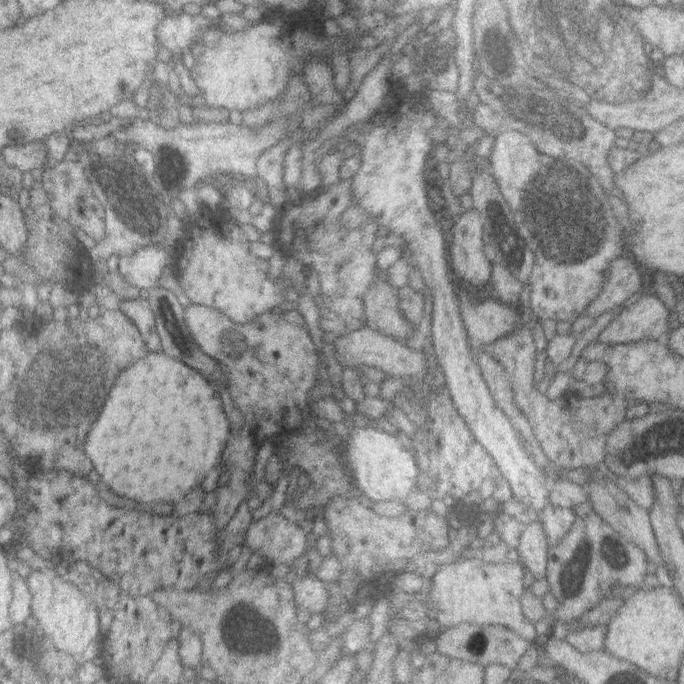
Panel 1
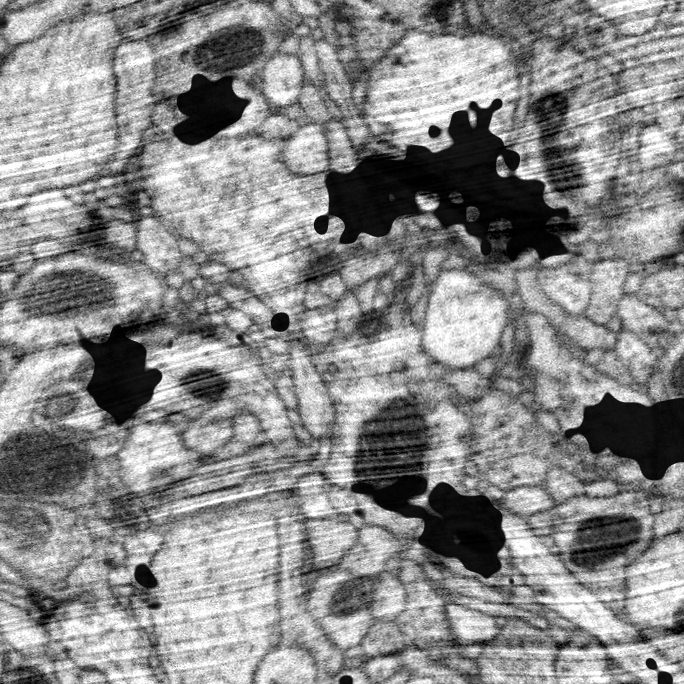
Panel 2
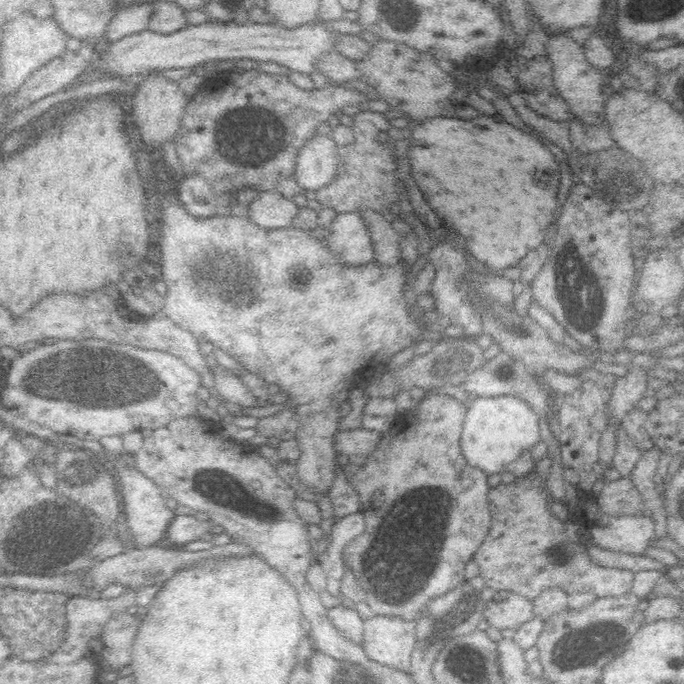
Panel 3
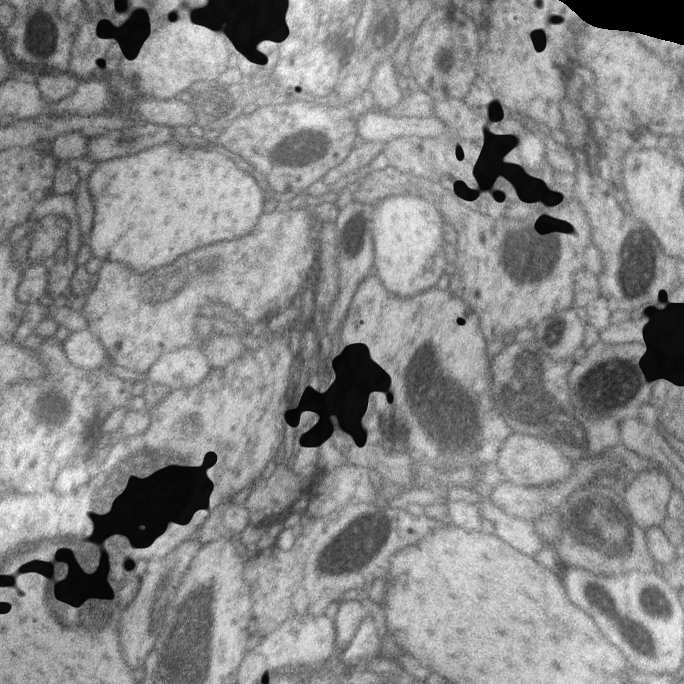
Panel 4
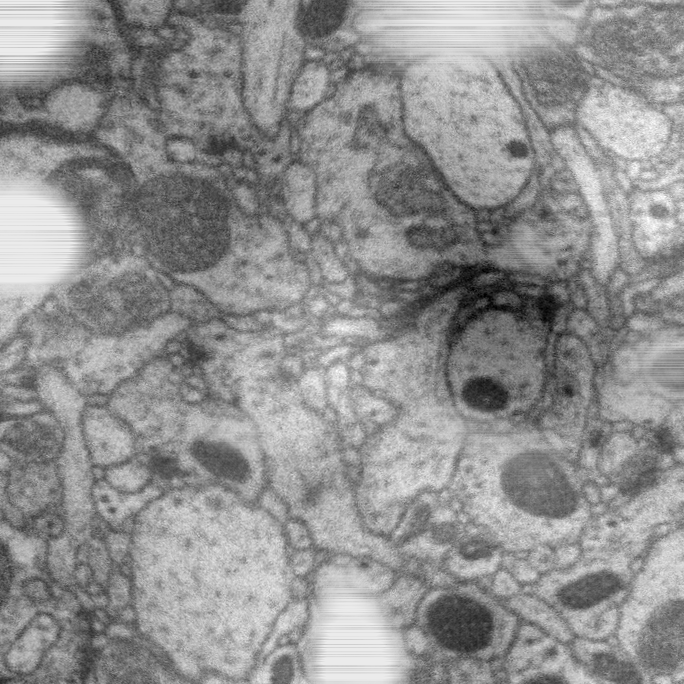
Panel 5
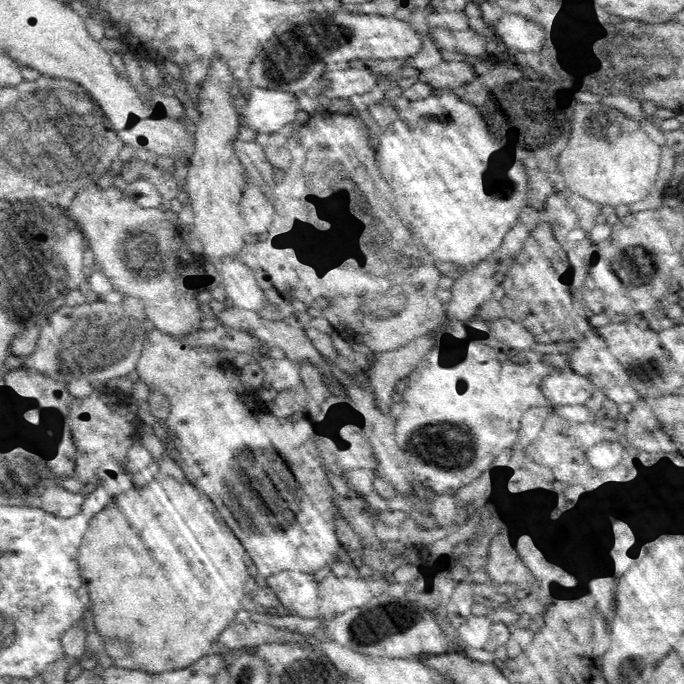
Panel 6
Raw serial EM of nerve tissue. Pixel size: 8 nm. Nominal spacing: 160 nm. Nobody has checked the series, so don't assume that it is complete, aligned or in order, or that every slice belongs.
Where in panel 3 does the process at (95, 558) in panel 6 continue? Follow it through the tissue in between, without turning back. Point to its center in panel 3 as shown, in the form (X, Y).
(220, 642)

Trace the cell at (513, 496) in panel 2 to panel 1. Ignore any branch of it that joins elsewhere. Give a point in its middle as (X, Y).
(533, 552)

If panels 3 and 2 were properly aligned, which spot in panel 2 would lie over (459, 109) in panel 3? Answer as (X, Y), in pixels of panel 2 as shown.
(428, 18)

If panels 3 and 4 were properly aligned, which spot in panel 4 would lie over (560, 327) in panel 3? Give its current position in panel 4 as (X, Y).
(329, 166)

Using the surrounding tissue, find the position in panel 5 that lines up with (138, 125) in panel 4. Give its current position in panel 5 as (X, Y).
(531, 88)

